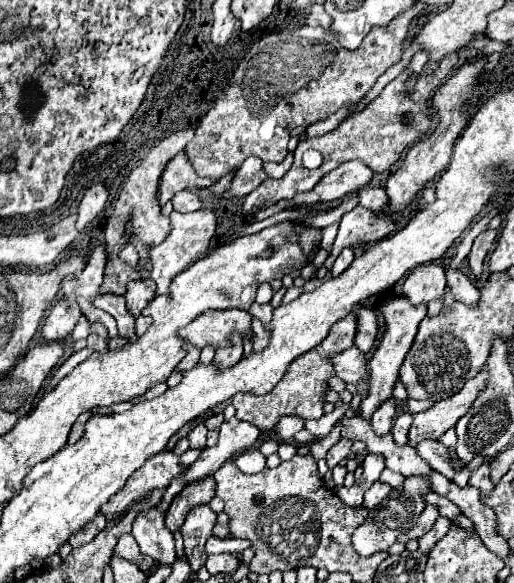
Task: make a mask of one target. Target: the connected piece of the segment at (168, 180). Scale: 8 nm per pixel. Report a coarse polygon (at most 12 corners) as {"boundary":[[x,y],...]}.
{"boundary":[[185,150],[173,156],[159,180],[159,204],[187,186],[215,180],[195,174]]}

